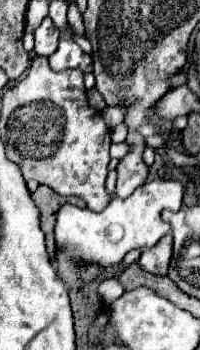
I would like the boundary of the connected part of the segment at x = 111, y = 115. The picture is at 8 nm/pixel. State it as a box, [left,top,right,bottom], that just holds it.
[102,108,124,128]

